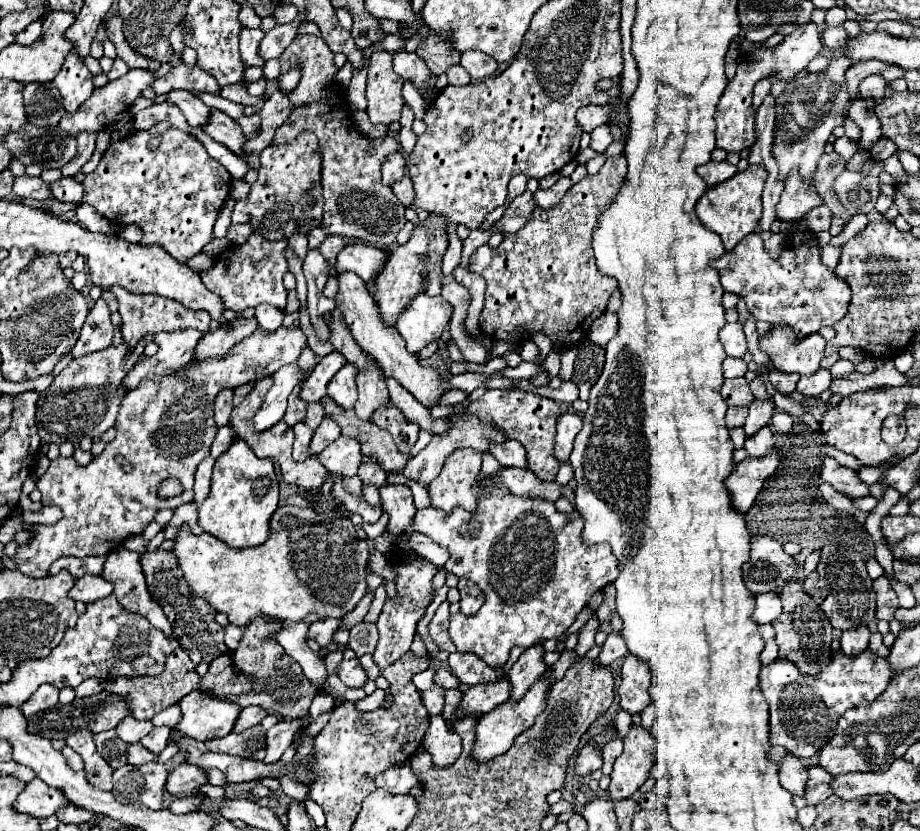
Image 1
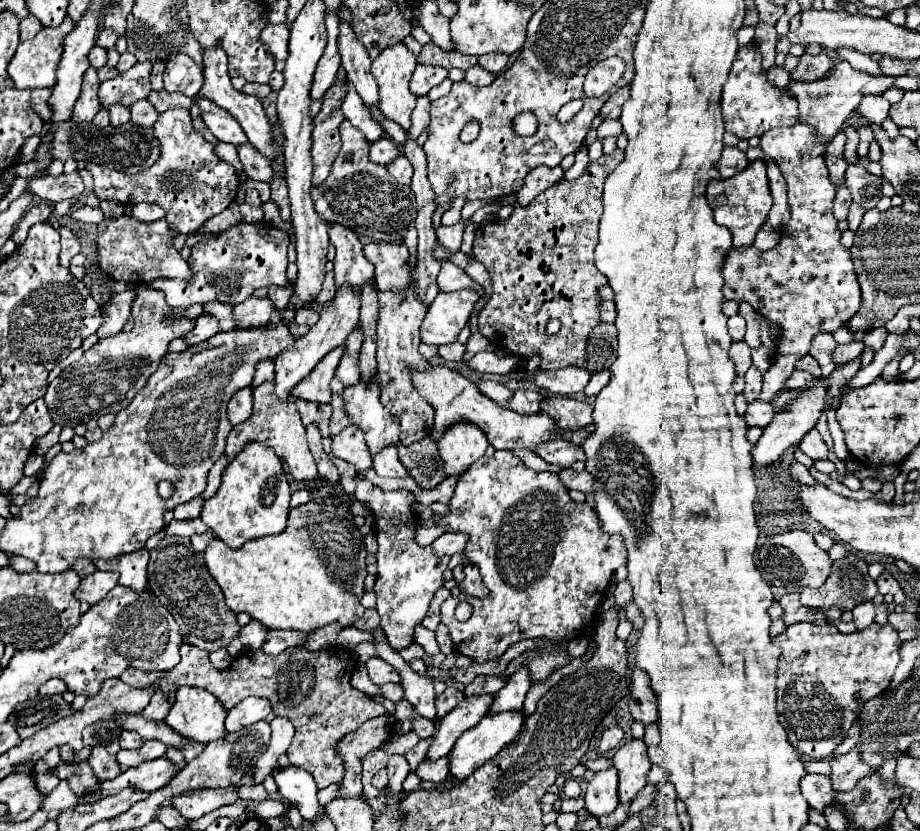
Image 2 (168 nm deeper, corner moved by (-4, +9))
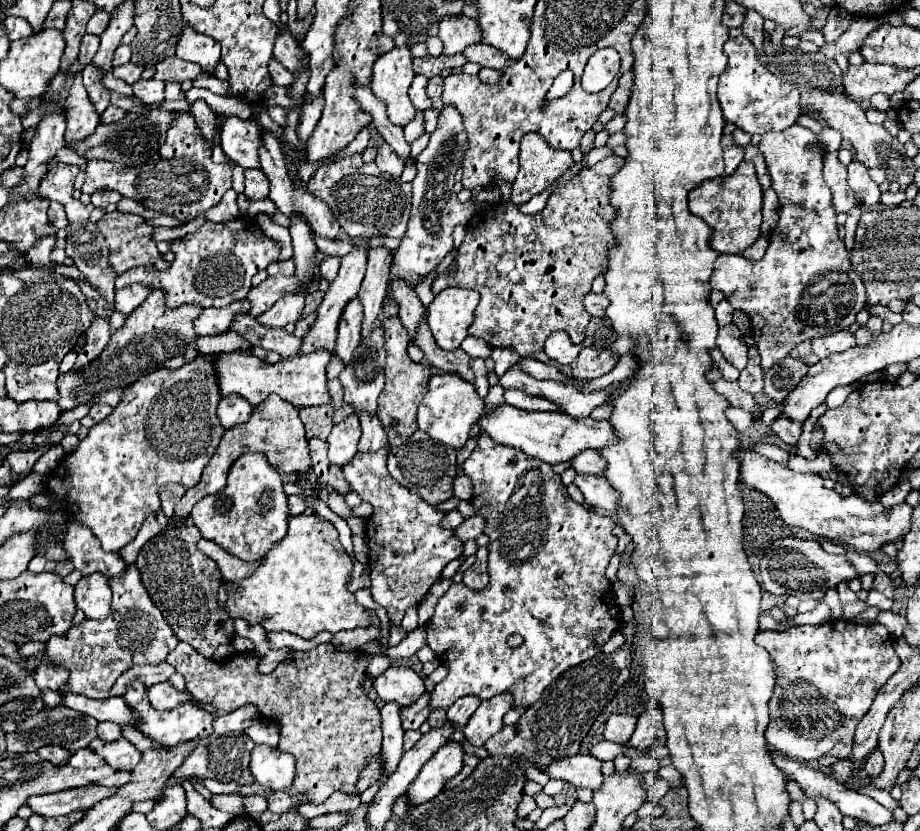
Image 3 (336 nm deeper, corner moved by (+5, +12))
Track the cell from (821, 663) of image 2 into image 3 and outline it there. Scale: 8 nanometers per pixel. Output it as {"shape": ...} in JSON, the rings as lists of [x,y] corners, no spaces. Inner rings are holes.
{"shape":[[[828,621],[822,625],[798,625],[781,633],[760,630],[755,642],[770,653],[776,667],[776,687],[770,699],[770,723],[766,729],[768,747],[794,757],[800,763],[824,755],[850,759],[858,719],[866,715],[874,695],[900,667],[900,659],[894,653],[892,637],[886,627],[880,623],[856,625],[852,621]]]}

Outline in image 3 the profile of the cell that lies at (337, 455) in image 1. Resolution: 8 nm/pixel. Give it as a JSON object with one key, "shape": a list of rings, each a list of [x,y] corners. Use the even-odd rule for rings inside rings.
{"shape":[[[350,415],[342,423],[334,425],[332,433],[328,435],[330,461],[338,467],[344,467],[354,457],[358,449],[358,439],[360,439],[360,427],[356,415]]]}

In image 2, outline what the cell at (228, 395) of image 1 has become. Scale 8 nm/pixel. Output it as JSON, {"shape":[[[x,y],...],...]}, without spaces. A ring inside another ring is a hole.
{"shape":[[[243,388],[231,396],[231,400],[227,404],[227,418],[231,424],[245,422],[251,416],[251,408],[253,408],[251,394],[253,394],[251,388]]]}

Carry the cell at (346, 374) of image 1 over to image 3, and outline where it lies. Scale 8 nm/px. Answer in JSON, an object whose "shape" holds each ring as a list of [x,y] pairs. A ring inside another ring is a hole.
{"shape":[[[354,297],[346,311],[342,311],[342,319],[338,323],[338,339],[334,353],[344,361],[350,363],[352,351],[360,345],[360,325],[362,325],[362,303]]]}

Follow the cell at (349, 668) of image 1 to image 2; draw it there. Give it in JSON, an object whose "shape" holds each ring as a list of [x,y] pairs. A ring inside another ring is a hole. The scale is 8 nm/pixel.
{"shape":[[[369,658],[367,664],[367,674],[373,684],[385,684],[385,682],[399,682],[399,674],[393,666],[383,662],[381,658]]]}

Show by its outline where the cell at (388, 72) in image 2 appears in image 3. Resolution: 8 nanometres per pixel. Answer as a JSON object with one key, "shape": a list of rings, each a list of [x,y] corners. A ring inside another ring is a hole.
{"shape":[[[394,47],[374,63],[372,93],[388,105],[388,117],[394,125],[408,125],[416,117],[416,109],[408,97],[408,87],[414,79],[412,53],[404,47]]]}

